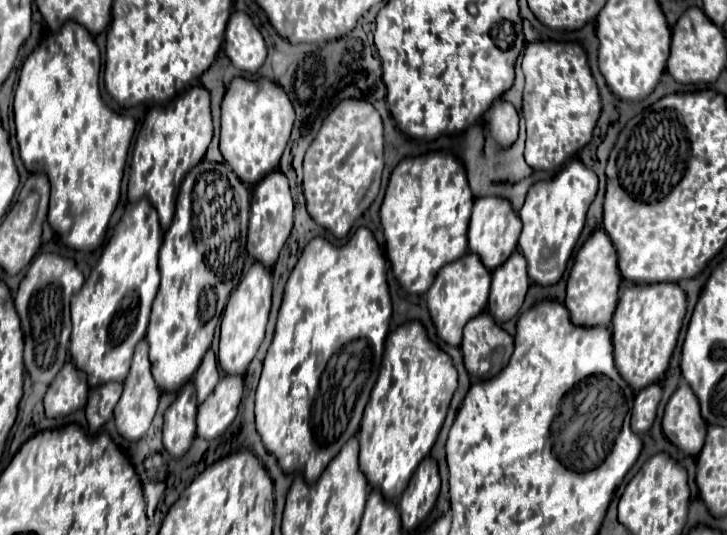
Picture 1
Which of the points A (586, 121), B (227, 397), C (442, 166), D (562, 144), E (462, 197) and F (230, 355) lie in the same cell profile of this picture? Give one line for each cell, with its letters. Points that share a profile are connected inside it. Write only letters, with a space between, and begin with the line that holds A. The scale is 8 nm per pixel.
A D
B
C E
F

